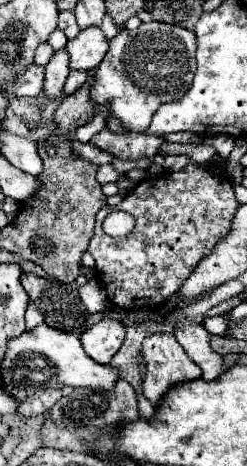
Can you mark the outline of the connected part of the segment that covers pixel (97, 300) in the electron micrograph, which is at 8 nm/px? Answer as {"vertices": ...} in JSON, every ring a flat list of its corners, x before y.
{"vertices":[[90,279,88,283,84,283,80,289,78,289,78,295,80,295,80,301,86,305,86,309,90,313,98,313,98,311,104,311,106,307,106,291,104,287,98,283,98,279]]}

